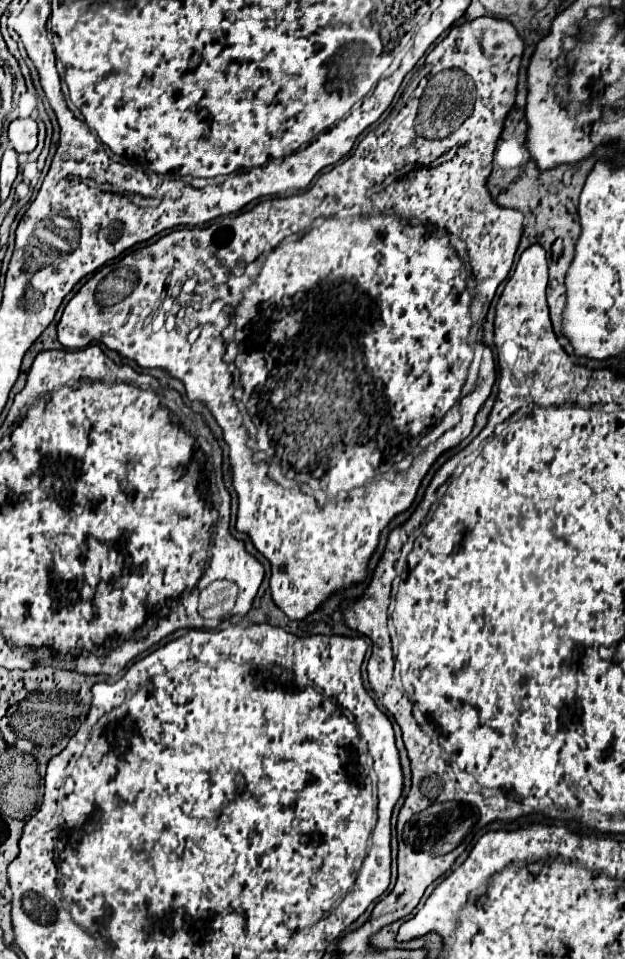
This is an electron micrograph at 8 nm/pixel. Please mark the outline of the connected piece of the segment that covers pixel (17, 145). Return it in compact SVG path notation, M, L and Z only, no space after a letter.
M32 117L28 119L14 119L8 127L8 139L16 153L32 153L36 147L38 125Z

